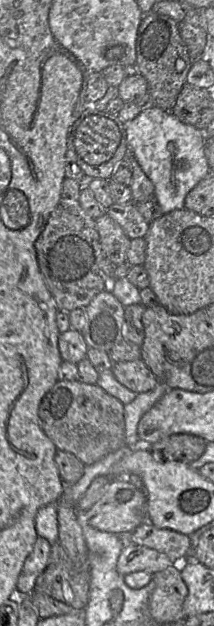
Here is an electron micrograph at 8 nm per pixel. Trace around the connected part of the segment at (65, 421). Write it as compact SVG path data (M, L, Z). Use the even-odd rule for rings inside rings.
M57 380L43 397L38 416L40 426L57 450L76 456L84 465L98 462L125 444L124 405L97 384L87 384L77 380Z

